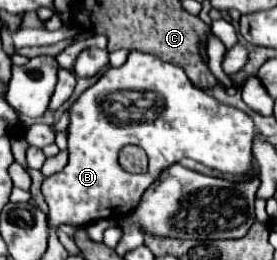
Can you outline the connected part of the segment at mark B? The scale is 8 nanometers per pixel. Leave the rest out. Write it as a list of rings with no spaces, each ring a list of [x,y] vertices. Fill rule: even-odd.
[[[130,52],[128,60],[120,68],[108,68],[102,78],[90,86],[70,108],[70,126],[68,126],[68,164],[58,174],[52,174],[42,184],[42,194],[48,204],[48,224],[50,228],[58,228],[60,224],[86,226],[94,220],[110,218],[116,220],[140,202],[144,188],[148,188],[164,168],[178,162],[180,158],[192,158],[202,162],[204,166],[218,170],[222,174],[246,176],[252,170],[252,138],[254,138],[254,122],[242,110],[222,104],[216,98],[208,96],[200,88],[196,88],[186,74],[168,62],[158,60],[152,54]],[[102,106],[116,106],[116,118],[104,112]],[[134,144],[140,146],[148,154],[148,172],[146,174],[130,174],[120,162],[118,154],[124,146]]]

